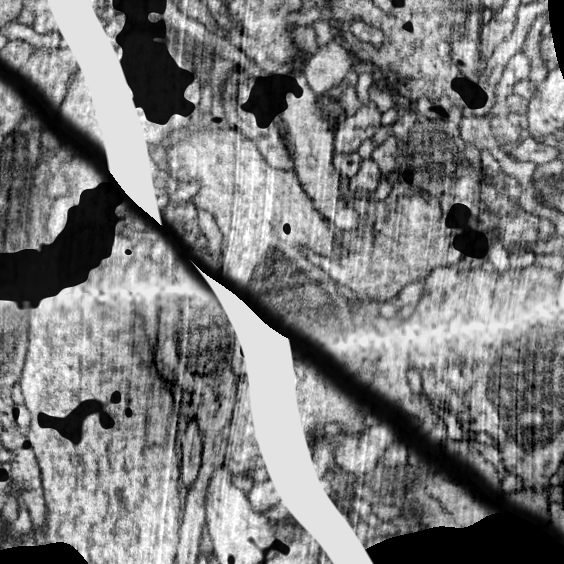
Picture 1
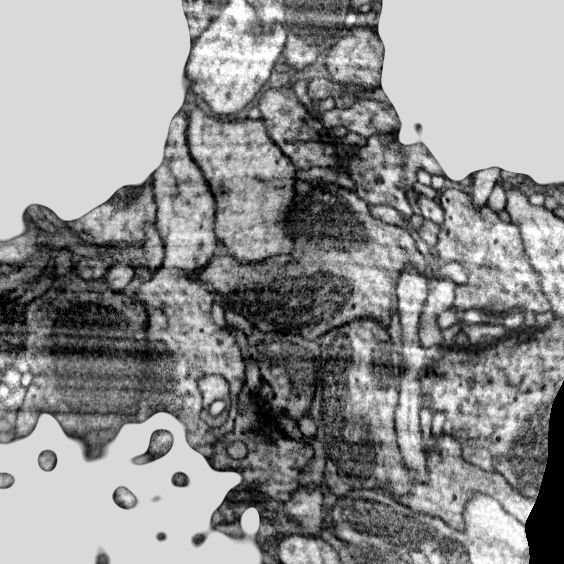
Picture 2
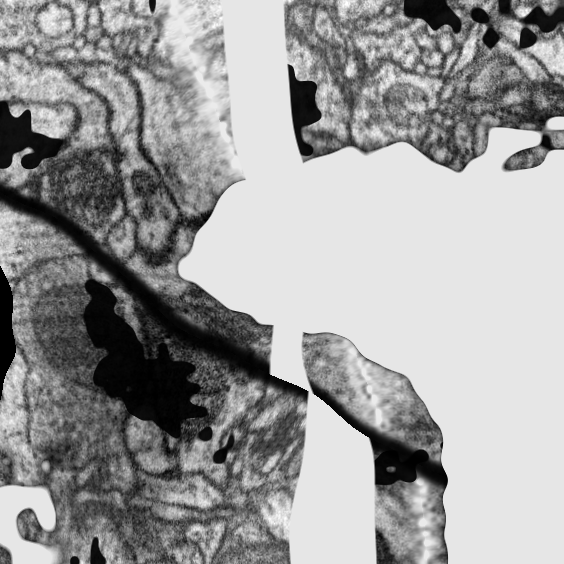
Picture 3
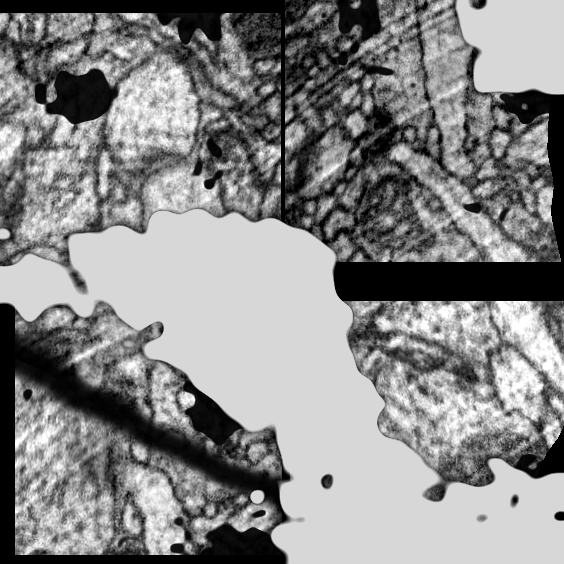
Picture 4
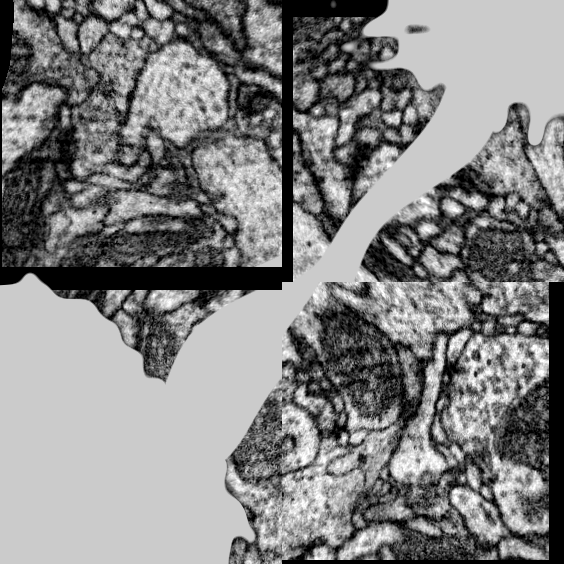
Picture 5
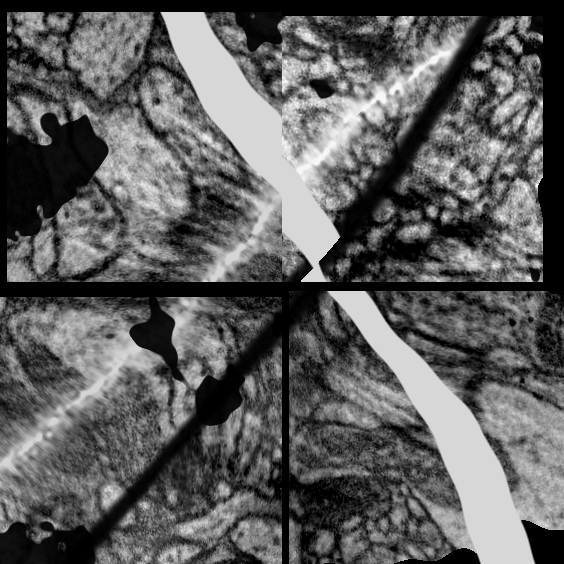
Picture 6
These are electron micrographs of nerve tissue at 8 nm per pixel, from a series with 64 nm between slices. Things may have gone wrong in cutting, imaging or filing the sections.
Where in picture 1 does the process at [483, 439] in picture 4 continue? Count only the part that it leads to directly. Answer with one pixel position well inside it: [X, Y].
[511, 353]

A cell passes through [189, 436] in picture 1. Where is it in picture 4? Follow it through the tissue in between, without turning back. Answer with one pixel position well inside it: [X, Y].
[131, 520]

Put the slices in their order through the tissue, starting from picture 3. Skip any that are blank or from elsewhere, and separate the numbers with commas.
3, 6, 2, 4, 5, 1

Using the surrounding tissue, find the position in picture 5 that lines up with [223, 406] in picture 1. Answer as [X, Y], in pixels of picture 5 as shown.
[281, 515]

